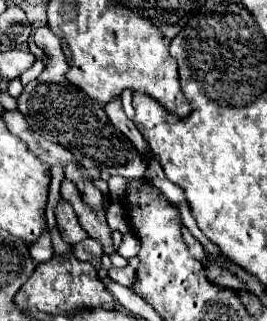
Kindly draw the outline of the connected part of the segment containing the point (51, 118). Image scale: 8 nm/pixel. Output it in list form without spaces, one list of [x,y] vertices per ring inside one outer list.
[[[41,25],[33,31],[33,41],[47,53],[45,69],[35,81],[25,85],[23,93],[17,97],[17,107],[21,107],[21,115],[31,125],[31,129],[45,139],[69,149],[75,159],[87,169],[97,167],[99,171],[107,171],[109,175],[141,179],[145,175],[147,165],[143,163],[131,141],[111,125],[109,117],[105,115],[105,109],[97,101],[85,97],[81,89],[77,89],[65,79],[69,65],[61,49],[61,39],[55,37],[55,33],[51,33],[47,25]]]

